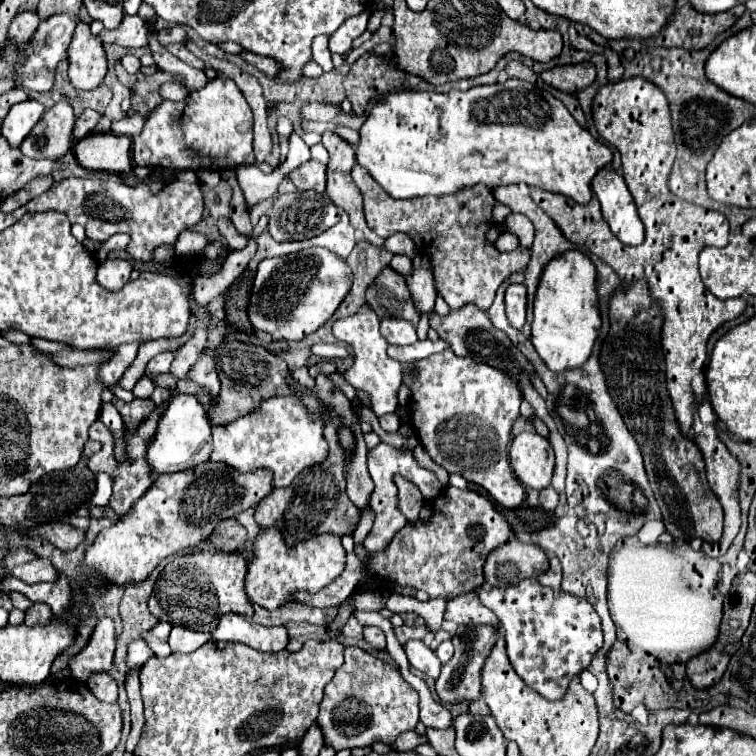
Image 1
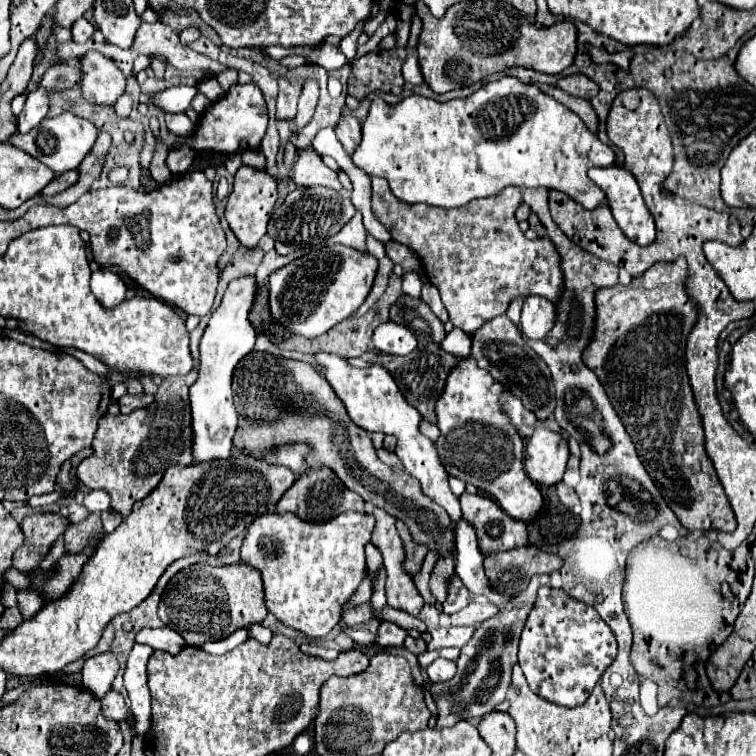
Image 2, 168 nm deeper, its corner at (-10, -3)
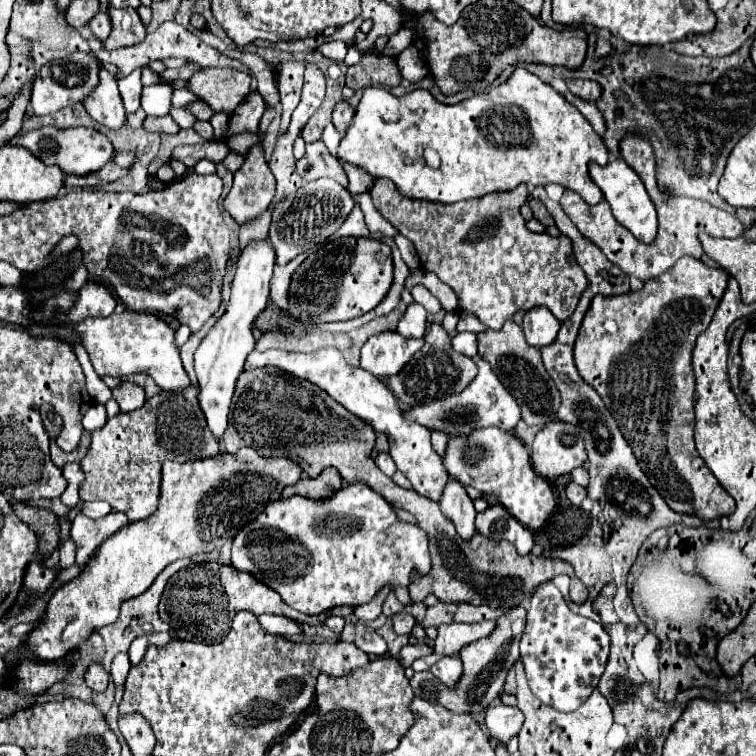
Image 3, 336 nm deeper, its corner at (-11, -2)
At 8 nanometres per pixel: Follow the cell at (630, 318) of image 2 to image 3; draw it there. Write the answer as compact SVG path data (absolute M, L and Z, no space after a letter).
M680 258L664 274L646 280L636 292L624 296L594 296L584 322L580 326L574 362L580 376L602 396L606 408L616 418L626 442L632 446L640 468L646 472L654 488L664 496L666 504L678 512L702 520L730 516L734 498L720 486L716 476L704 464L694 446L694 372L692 348L702 330L708 328L712 314L726 290L726 274L704 266L696 258Z

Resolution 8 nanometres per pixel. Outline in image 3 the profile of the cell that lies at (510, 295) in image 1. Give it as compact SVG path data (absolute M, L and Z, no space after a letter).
M532 308L532 312L524 314L522 330L530 346L542 348L552 344L552 340L556 338L560 330L560 320L556 320L556 316L548 312L548 308Z

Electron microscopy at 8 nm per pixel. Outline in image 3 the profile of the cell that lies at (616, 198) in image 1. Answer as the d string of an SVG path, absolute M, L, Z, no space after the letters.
M612 160L606 166L600 166L596 162L592 162L590 166L590 178L594 180L594 184L602 190L606 202L612 208L614 218L632 232L634 238L638 238L640 242L652 242L656 238L656 230L658 230L658 220L656 220L656 208L640 180L640 176L624 162L624 160Z

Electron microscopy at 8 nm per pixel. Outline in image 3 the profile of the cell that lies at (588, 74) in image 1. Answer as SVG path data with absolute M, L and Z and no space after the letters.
M576 78L576 80L566 80L566 84L568 84L568 90L574 96L578 96L582 100L588 100L588 102L596 102L600 98L600 94L602 94L600 84L594 82L594 80L580 80L580 78Z

